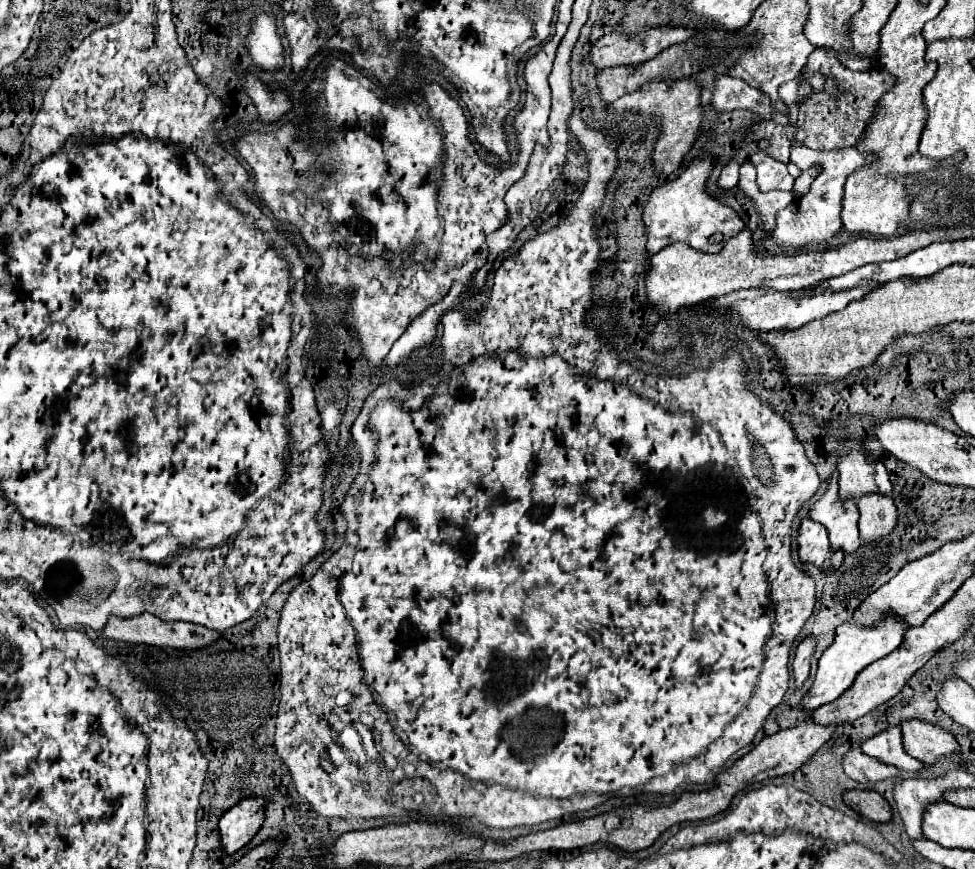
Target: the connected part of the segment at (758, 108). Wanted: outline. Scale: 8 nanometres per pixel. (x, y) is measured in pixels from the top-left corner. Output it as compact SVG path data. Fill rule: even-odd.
M719 76L713 90L713 106L717 110L751 110L763 116L763 120L773 120L773 106L769 94L751 88L739 78Z

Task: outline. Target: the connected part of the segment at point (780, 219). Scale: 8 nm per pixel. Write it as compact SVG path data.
M805 146L791 148L790 153L790 161L801 171L808 169L813 164L821 164L821 168L823 168L823 172L813 180L811 190L777 214L777 226L773 230L775 240L779 240L779 244L785 244L791 250L799 250L799 248L803 248L807 244L813 244L813 242L825 242L827 238L835 236L841 230L841 226L843 226L841 210L843 210L843 186L845 186L845 180L847 180L847 176L851 172L865 166L865 162L871 164L877 156L859 152L855 148L831 150L831 152L815 152L815 150Z

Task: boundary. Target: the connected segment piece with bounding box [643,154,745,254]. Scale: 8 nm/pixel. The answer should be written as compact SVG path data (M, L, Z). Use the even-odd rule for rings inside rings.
M705 154L699 160L695 160L677 180L667 182L659 186L649 202L643 206L643 222L647 226L647 252L657 254L661 248L665 248L671 242L687 242L689 246L707 252L707 240L715 232L721 232L725 240L739 234L745 228L745 222L741 216L725 204L719 204L715 196L707 192L707 180L709 172L713 170L715 156Z

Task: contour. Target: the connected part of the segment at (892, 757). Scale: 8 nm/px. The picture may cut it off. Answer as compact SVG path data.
M891 726L871 738L867 738L863 744L861 744L861 750L865 750L865 754L881 760L881 762L887 762L887 764L893 764L897 766L899 770L909 770L909 772L917 772L923 768L921 762L917 762L913 756L905 754L903 746L901 746L901 730L899 726Z

